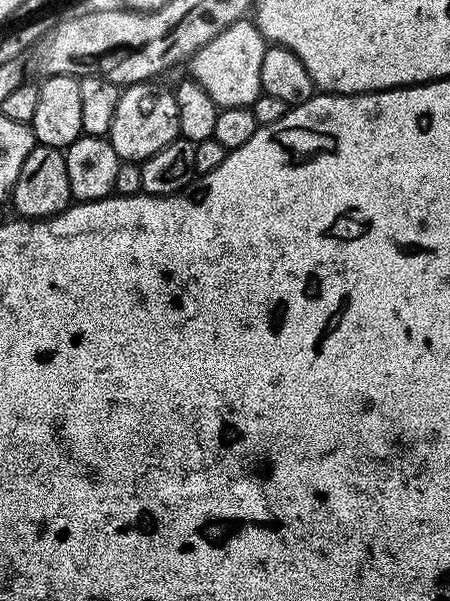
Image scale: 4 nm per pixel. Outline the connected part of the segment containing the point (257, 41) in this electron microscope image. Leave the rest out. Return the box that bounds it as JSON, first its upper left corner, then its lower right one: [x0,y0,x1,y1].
[190,18,266,109]

